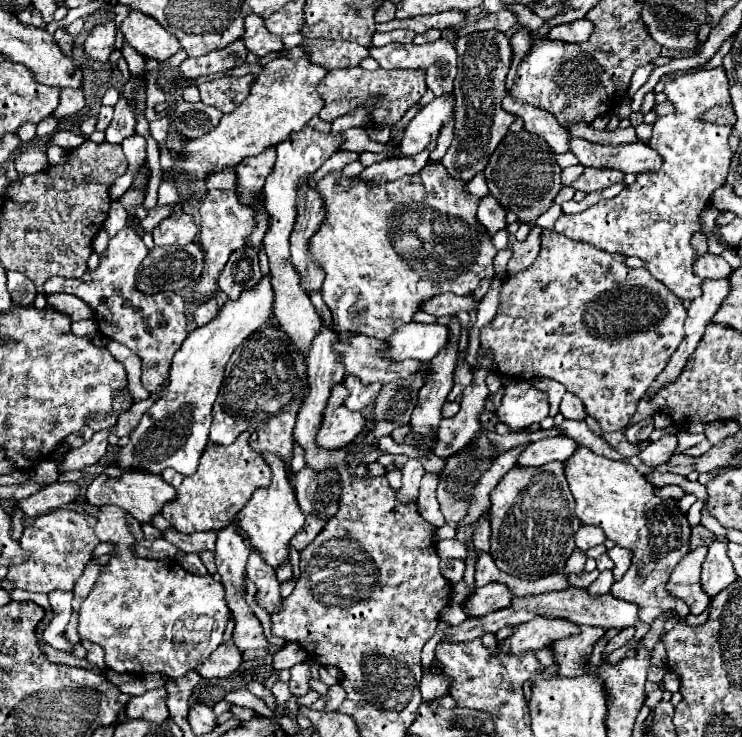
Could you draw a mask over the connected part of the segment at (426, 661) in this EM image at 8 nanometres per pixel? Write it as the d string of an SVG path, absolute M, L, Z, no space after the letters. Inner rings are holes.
M428 640L424 644L424 650L422 650L422 670L428 672L430 666L432 666L432 660L434 660L434 648L436 648L436 642Z

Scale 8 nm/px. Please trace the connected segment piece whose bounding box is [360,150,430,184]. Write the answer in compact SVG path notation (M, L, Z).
M424 150L424 152L416 154L414 158L392 158L392 160L376 162L376 164L368 166L360 174L360 178L366 180L366 182L374 182L374 184L384 184L384 182L390 182L390 180L398 180L406 174L420 172L428 164L428 156L430 156L430 152Z

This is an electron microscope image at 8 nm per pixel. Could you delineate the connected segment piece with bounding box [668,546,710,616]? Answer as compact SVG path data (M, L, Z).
M696 548L680 564L674 568L668 580L668 592L680 600L684 600L690 608L690 614L698 616L706 610L710 598L700 588L700 566L706 558L706 548Z

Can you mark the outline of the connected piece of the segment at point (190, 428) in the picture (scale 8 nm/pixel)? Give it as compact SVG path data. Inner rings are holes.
M264 276L254 290L242 292L236 302L228 300L212 322L188 334L182 348L174 354L168 384L162 388L160 398L148 412L144 412L134 432L130 432L130 442L118 450L110 464L106 464L102 472L104 476L116 478L126 470L162 474L166 468L174 468L184 476L196 472L198 460L208 444L212 404L224 378L224 366L232 352L250 334L254 334L256 328L268 322L272 316L272 298L274 292L270 286L270 276Z

